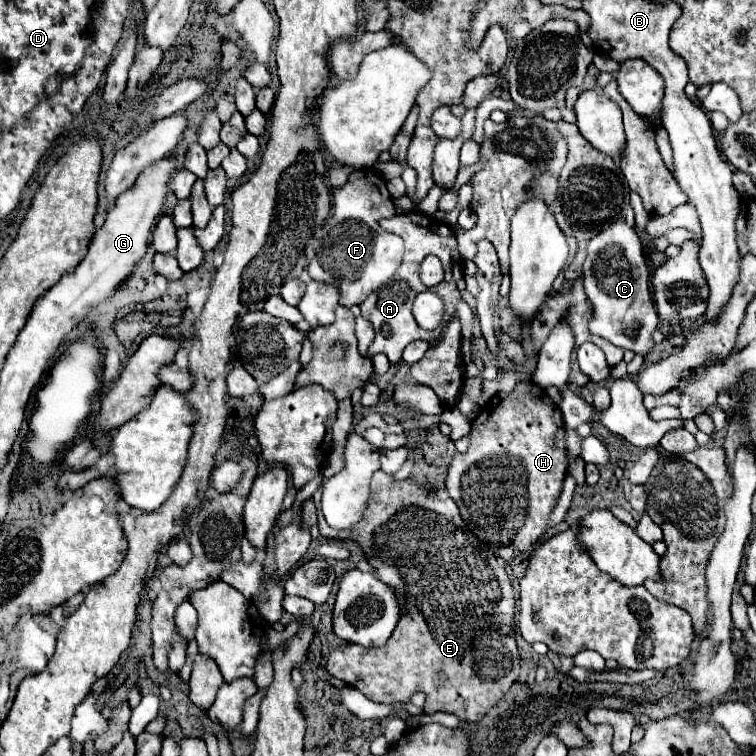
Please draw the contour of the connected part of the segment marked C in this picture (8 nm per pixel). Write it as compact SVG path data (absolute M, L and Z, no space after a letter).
M615 222L589 240L587 260L583 262L583 288L593 304L593 318L589 322L591 334L641 356L653 352L653 332L659 326L659 316L649 290L649 266L643 242L635 228L625 222Z

